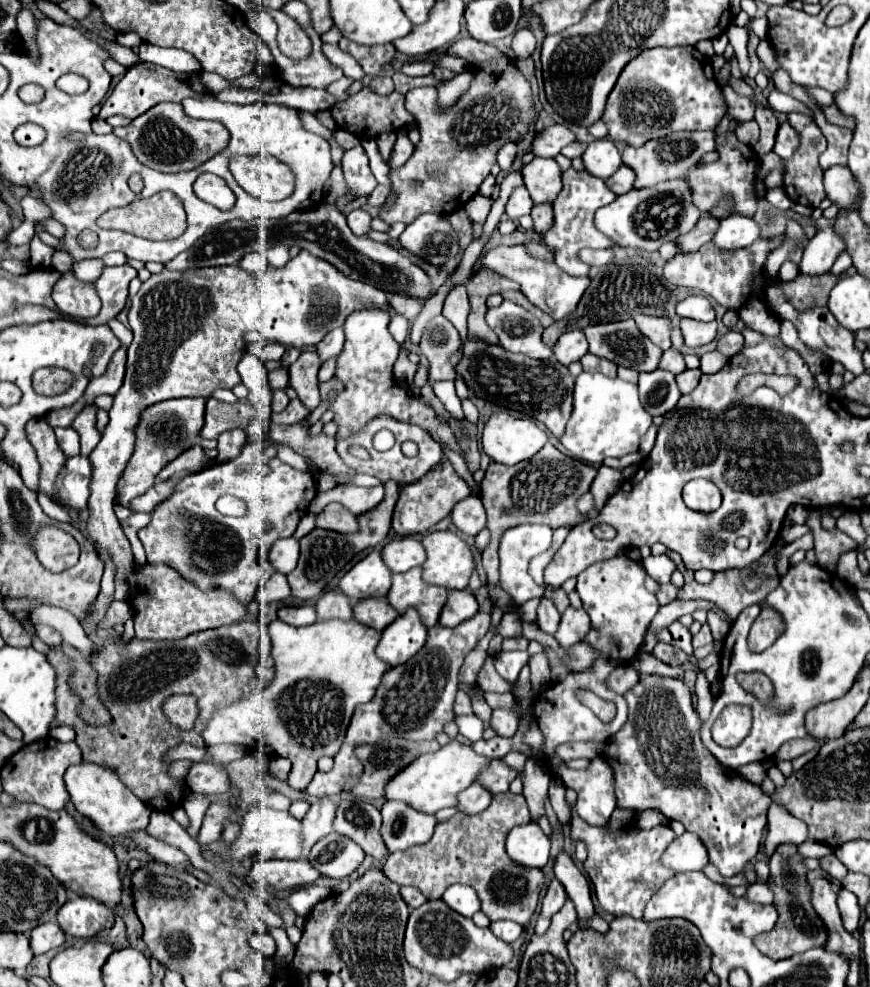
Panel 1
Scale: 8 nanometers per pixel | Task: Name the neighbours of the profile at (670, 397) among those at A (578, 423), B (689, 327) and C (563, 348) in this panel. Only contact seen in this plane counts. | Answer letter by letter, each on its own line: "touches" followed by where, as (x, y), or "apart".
A: touches (645, 408)
B: apart
C: apart

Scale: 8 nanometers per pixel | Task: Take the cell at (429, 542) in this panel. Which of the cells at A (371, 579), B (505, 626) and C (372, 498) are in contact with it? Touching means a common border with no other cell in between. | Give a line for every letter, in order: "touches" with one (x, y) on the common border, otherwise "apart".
A: apart
B: apart
C: apart

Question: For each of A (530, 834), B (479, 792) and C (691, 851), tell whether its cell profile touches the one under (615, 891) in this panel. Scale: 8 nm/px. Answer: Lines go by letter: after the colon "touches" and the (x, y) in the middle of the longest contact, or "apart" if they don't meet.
A: apart
B: apart
C: touches (662, 856)

